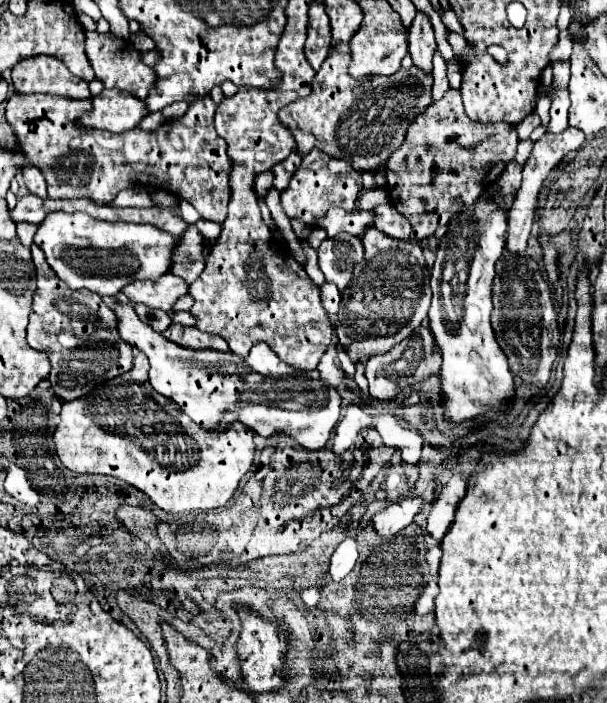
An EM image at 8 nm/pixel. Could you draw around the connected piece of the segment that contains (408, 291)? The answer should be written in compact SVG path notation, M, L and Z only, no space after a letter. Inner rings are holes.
M369 227L363 233L363 247L365 247L365 261L363 265L355 267L355 277L351 279L351 285L347 285L347 289L341 293L341 309L337 313L337 339L341 345L345 345L349 349L349 355L353 361L359 359L369 359L371 355L383 353L387 351L387 345L381 345L377 349L375 339L381 335L385 339L391 339L395 343L399 343L401 339L409 337L423 321L423 317L427 317L429 311L429 303L431 303L431 289L429 289L429 271L425 271L425 261L423 261L423 251L417 243L411 241L401 241L401 239L393 239L387 237L385 233L381 233L375 227ZM359 335L361 337L371 337L369 349L367 353L363 353L363 343L361 343L361 353L359 353Z

